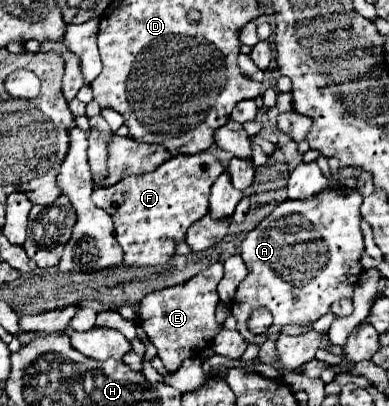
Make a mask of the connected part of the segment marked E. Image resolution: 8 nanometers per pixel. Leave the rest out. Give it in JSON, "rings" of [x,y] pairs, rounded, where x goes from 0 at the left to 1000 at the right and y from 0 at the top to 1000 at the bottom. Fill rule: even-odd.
{"rings":[[[553,645],[481,695],[419,709],[409,719],[388,719],[357,744],[352,793],[373,813],[383,837],[398,847],[404,877],[434,916],[450,916],[481,877],[501,877],[527,852],[537,852],[548,828],[563,818],[568,803],[553,793],[553,754],[563,744],[558,695],[568,690],[568,680],[573,650]]]}

